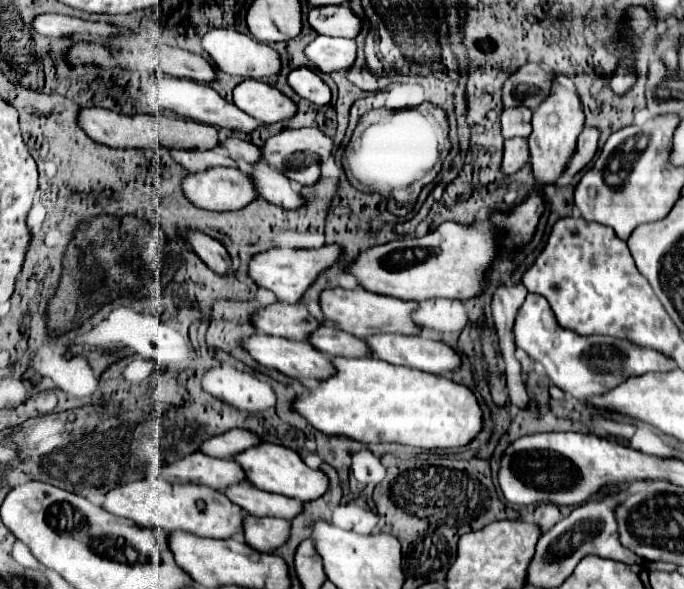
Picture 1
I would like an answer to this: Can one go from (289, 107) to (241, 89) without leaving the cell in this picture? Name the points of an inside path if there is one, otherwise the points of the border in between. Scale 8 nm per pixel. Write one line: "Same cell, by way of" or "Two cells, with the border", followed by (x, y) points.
Same cell, by way of (283, 111)

